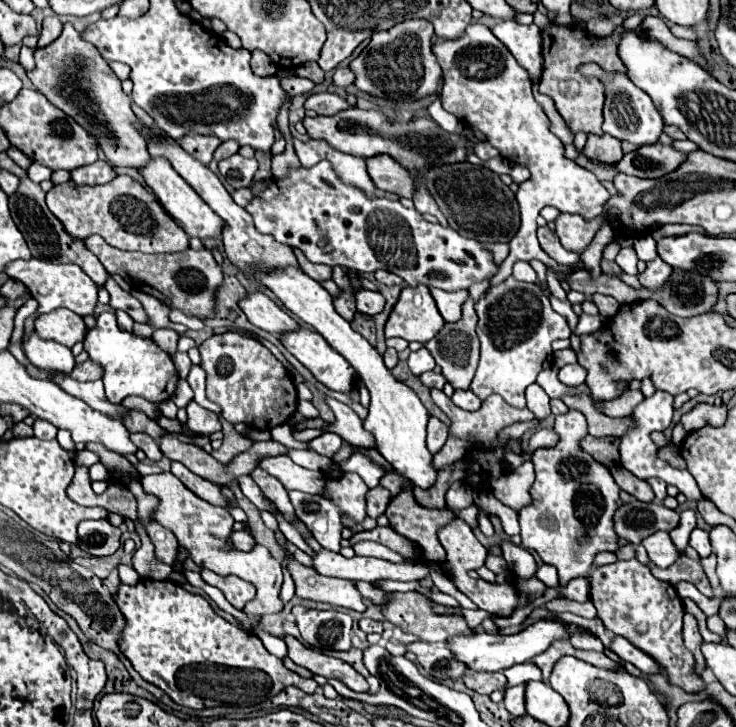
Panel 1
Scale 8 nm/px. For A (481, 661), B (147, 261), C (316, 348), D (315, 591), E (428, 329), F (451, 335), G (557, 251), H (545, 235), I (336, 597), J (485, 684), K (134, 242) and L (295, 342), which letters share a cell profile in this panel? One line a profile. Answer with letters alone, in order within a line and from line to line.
A
B
C L
D I
E
F
G H
J
K

